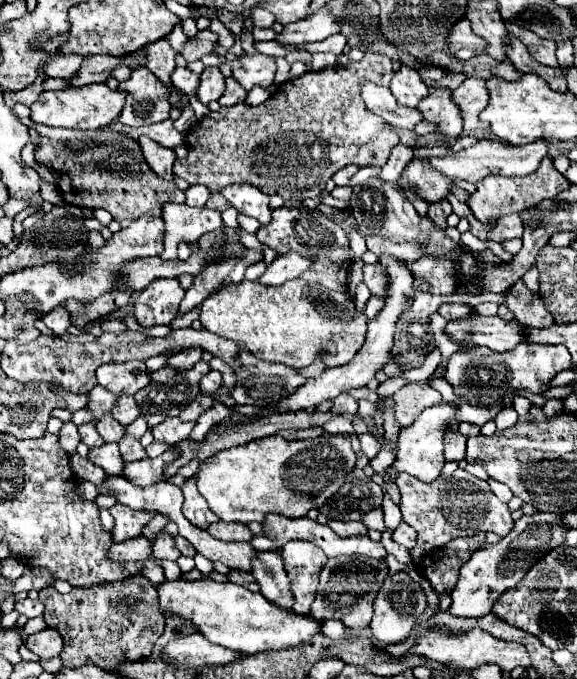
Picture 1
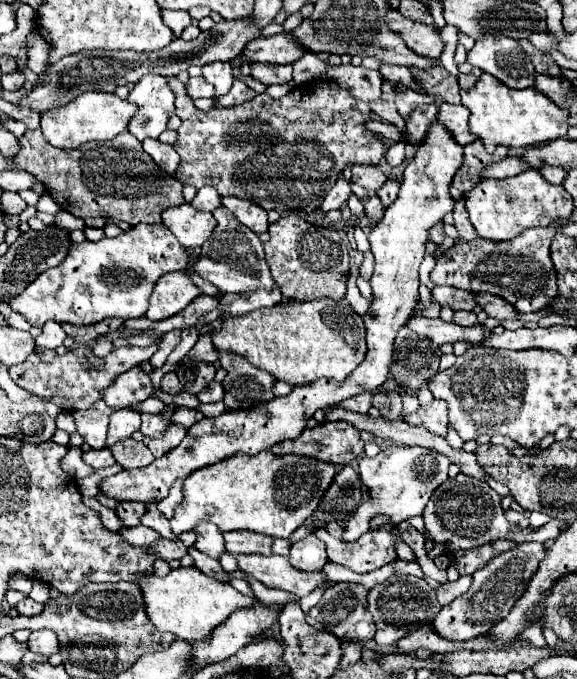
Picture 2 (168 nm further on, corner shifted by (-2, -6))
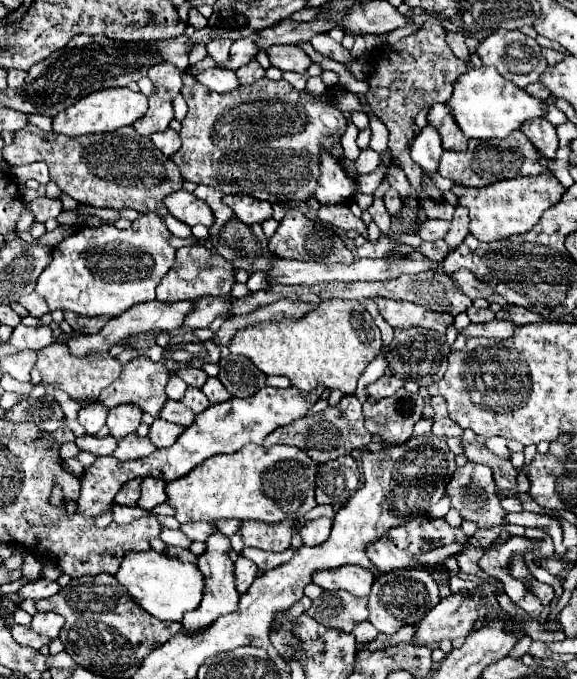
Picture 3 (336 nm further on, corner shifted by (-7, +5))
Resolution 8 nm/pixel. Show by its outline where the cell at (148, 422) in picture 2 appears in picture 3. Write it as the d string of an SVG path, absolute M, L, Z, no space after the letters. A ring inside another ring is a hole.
M166 401L166 405L162 407L162 413L160 413L162 419L166 421L172 421L176 425L182 425L182 427L190 427L194 423L194 413L182 405L180 401Z

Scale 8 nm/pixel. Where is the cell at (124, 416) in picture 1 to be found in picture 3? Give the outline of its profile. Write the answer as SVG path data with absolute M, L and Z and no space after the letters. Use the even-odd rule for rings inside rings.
M120 405L108 411L108 427L110 435L116 439L122 439L130 433L134 433L140 425L142 411L134 409L134 405Z

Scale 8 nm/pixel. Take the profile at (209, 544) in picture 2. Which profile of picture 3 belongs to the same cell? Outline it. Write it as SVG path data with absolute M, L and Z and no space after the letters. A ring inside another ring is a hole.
M218 533L218 537L210 537L210 541L206 541L208 545L208 551L204 555L198 557L198 569L200 573L204 575L204 595L202 595L202 603L198 609L186 613L182 617L182 633L188 633L188 635L194 635L194 633L202 633L202 629L208 629L220 615L226 615L226 613L232 613L234 609L238 609L238 591L236 591L236 585L234 585L234 565L228 557L228 549L230 549L230 543L228 543L228 537Z

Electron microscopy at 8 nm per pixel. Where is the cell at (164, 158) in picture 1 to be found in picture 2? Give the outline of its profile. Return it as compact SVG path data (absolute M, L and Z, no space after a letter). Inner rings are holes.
M147 138L143 140L143 150L167 172L167 174L175 174L177 166L179 166L179 154L175 152L173 146L169 144L161 144L159 140Z

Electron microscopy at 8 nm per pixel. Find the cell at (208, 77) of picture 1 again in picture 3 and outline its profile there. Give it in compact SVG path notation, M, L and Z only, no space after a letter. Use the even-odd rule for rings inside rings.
M212 39L208 43L208 55L212 55L214 61L220 65L220 63L224 63L228 59L230 45L232 45L230 39Z

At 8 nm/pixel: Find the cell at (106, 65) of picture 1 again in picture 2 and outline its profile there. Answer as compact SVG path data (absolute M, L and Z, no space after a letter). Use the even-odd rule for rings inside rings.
M245 18L245 20L233 20L233 22L229 20L229 22L215 24L211 30L201 32L191 42L175 38L165 48L153 50L153 52L109 52L109 50L77 52L73 56L65 56L59 62L51 64L49 72L39 78L41 84L19 104L27 106L35 112L45 112L45 110L53 110L61 104L67 104L69 100L75 100L83 92L91 92L91 90L113 92L117 86L125 86L129 82L135 84L145 74L175 76L175 74L187 70L189 66L205 66L205 64L211 64L217 60L229 62L243 50L243 46L247 42L255 40L257 36L259 36L259 28L251 26Z

